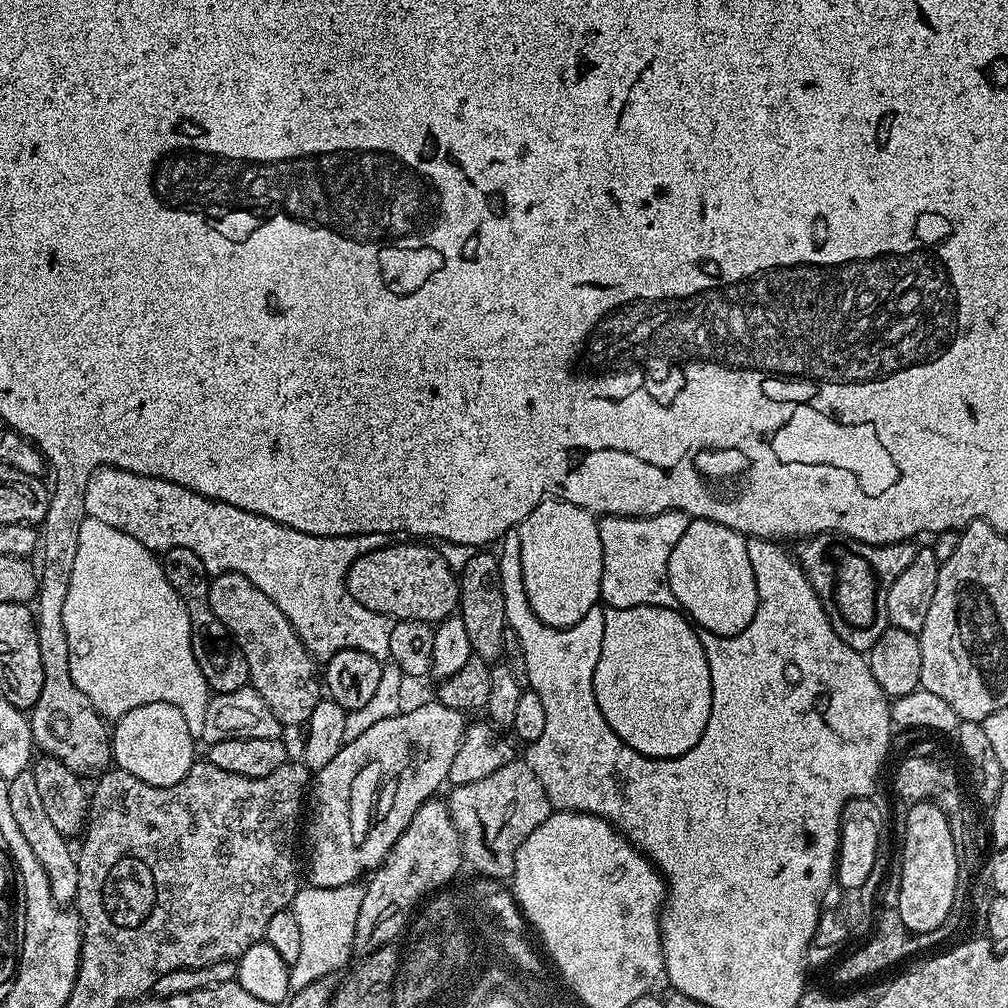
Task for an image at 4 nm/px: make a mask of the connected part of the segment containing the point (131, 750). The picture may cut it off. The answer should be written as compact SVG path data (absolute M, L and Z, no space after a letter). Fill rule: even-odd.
M168 702L147 703L146 706L127 711L115 721L111 737L115 765L156 787L178 784L196 761L196 738L190 734L182 712Z

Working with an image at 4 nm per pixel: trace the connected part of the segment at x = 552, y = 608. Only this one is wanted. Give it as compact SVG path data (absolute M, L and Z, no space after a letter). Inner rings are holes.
M548 497L517 525L516 531L519 534L519 549L522 551L524 592L535 616L552 628L576 625L588 616L590 609L597 607L600 600L604 543L601 542L597 517L573 503Z

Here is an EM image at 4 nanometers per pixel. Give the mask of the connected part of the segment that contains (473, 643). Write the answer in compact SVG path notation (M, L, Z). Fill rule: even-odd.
M473 551L470 562L459 569L460 602L458 615L462 622L466 622L466 634L470 634L470 646L475 655L481 656L489 662L496 662L504 656L504 629L506 617L504 615L504 583L500 558L495 551Z

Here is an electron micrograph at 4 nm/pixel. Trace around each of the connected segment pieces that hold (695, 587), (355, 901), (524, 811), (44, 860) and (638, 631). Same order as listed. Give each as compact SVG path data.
M700 517L689 521L686 533L682 534L674 550L670 552L667 580L676 598L676 604L691 618L691 621L700 628L717 633L719 637L737 636L753 621L754 614L757 613L760 599L754 568L750 561L747 537L728 526L723 526L722 523Z
M359 883L338 886L337 888L313 888L304 886L297 891L293 898L290 910L294 914L294 919L298 921L300 937L300 949L298 962L294 962L288 970L288 987L292 992L302 990L314 982L331 977L331 972L336 972L354 953L356 942L356 923L358 922L358 910L362 910L362 898L364 888Z
M517 758L489 777L457 784L451 791L446 803L464 847L464 860L472 863L473 870L481 872L481 877L511 881L518 846L554 811L542 782L538 782L538 774L523 759Z
M29 770L18 774L18 778L8 781L11 813L14 814L16 824L25 835L34 854L41 862L47 878L50 879L51 894L58 906L66 906L76 899L78 888L78 866L75 853L68 846L69 841L54 828L46 818L45 809L41 805L41 798L34 782L34 774Z
M643 604L604 611L598 663L594 670L594 694L613 735L646 757L668 760L688 753L701 740L710 718L713 692L710 668L699 631L675 607Z

